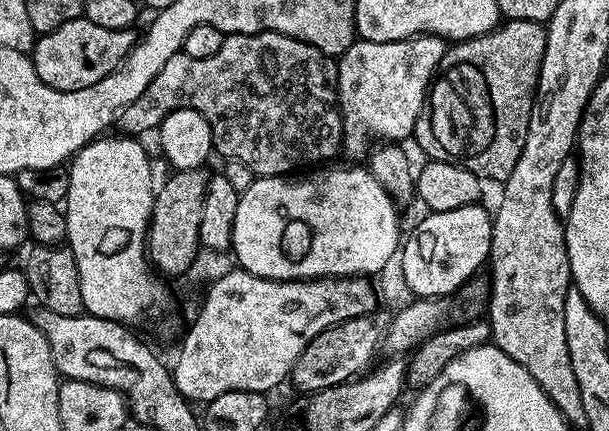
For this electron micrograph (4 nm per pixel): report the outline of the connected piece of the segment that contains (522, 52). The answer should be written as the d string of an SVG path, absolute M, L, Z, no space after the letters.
M505 19L493 32L482 34L478 38L470 38L453 43L447 49L442 58L442 62L436 68L436 75L432 77L432 82L428 86L428 98L424 101L422 110L418 114L414 141L425 152L425 157L433 160L449 160L452 164L462 166L470 170L475 176L480 177L481 181L497 180L503 182L510 178L510 170L518 162L518 154L522 154L522 146L526 142L526 126L530 126L530 110L536 97L536 83L542 70L542 58L546 54L546 38L548 29L541 22L530 22L529 20L510 20Z

